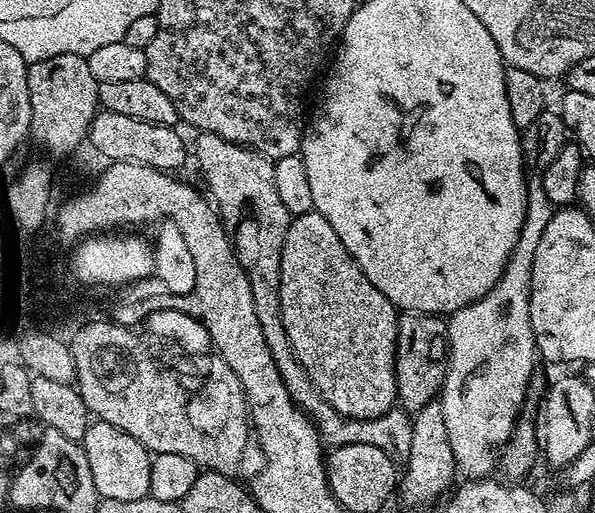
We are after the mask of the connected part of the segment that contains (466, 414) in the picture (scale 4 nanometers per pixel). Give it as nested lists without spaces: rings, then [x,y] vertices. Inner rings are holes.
[[[532,175],[527,182],[525,222],[521,226],[517,246],[513,246],[513,254],[501,278],[495,283],[493,290],[489,290],[489,294],[485,294],[480,300],[461,310],[450,313],[447,320],[447,337],[451,352],[447,355],[447,377],[441,393],[445,431],[449,434],[449,446],[453,446],[456,469],[464,477],[472,480],[482,480],[492,475],[497,464],[497,449],[509,439],[516,420],[524,411],[527,383],[532,378],[535,360],[537,361],[535,335],[533,326],[529,322],[533,254],[541,243],[541,234],[545,234],[545,226],[549,226],[552,211],[553,206],[549,198],[545,198],[542,175]]]

